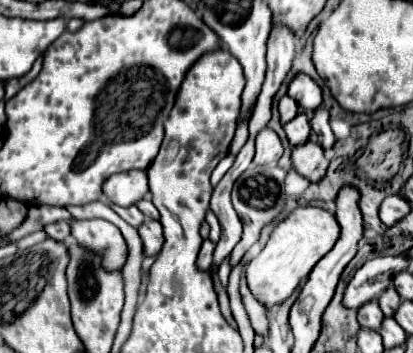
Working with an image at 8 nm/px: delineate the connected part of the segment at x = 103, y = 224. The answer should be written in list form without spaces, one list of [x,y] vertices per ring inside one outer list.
[[[70,219],[70,227],[72,227],[72,237],[80,245],[96,253],[102,253],[104,267],[108,269],[124,267],[128,253],[126,253],[126,241],[118,231],[118,227],[114,227],[104,219],[86,219],[86,221]]]

